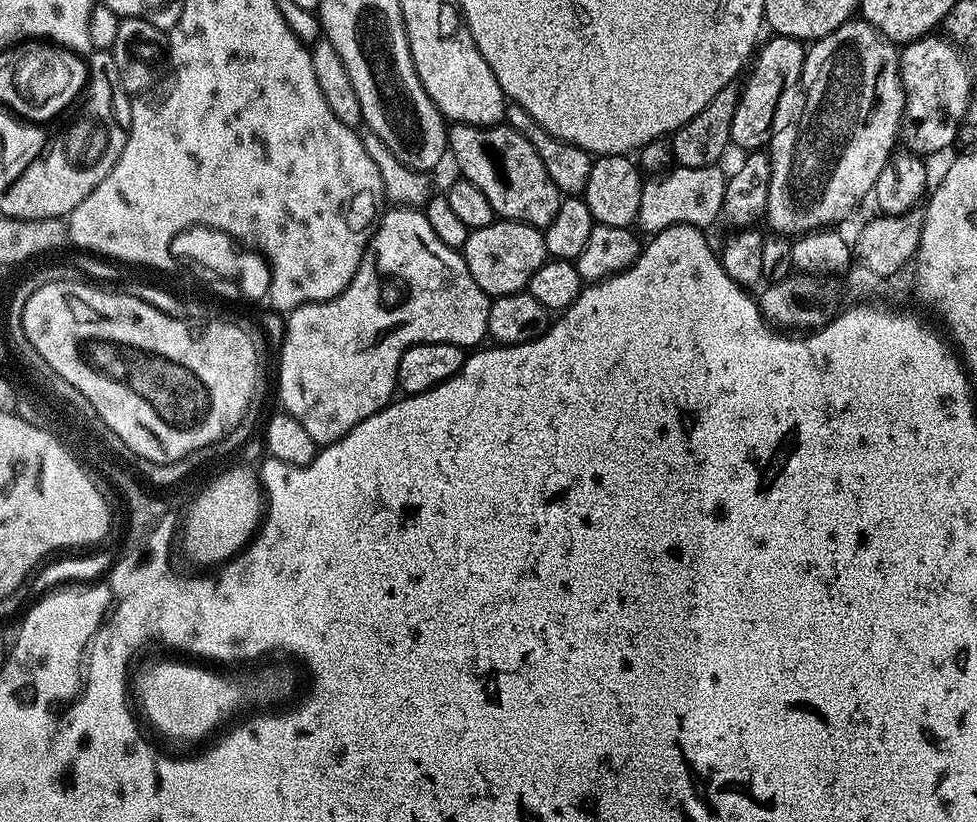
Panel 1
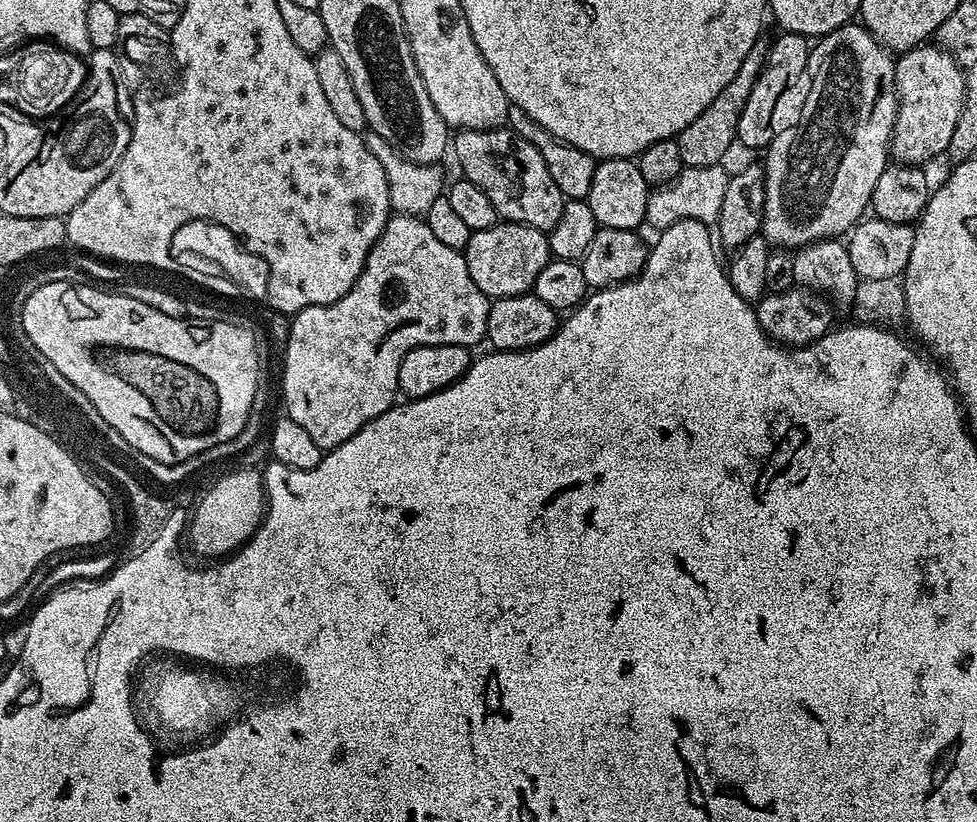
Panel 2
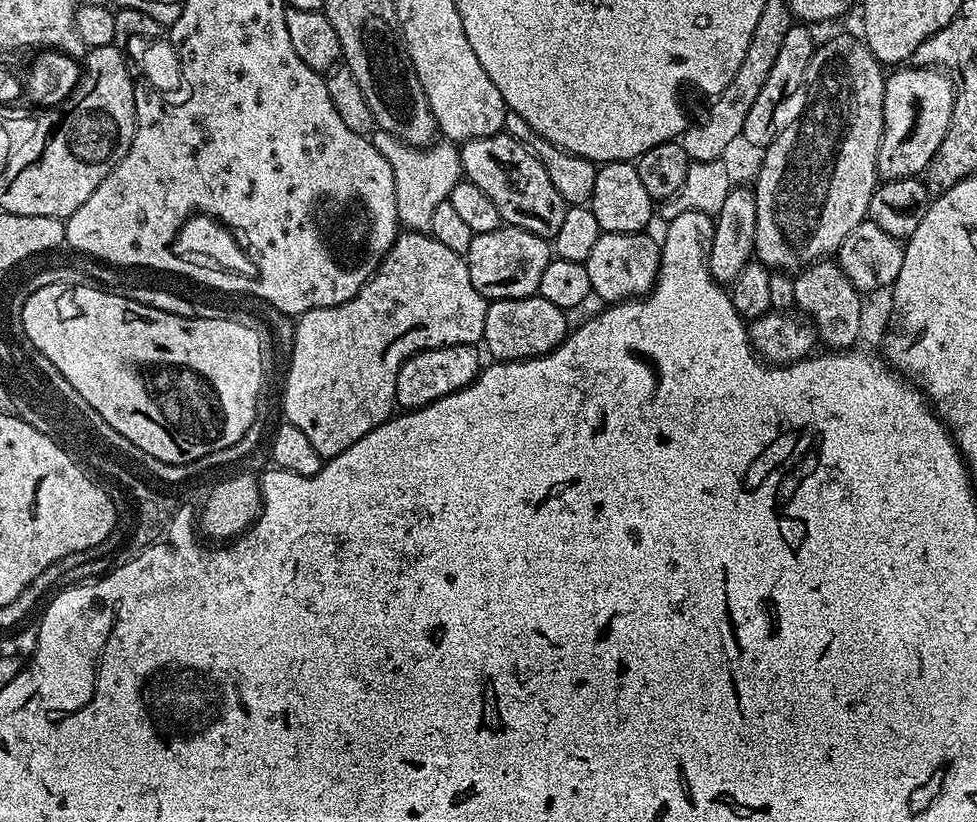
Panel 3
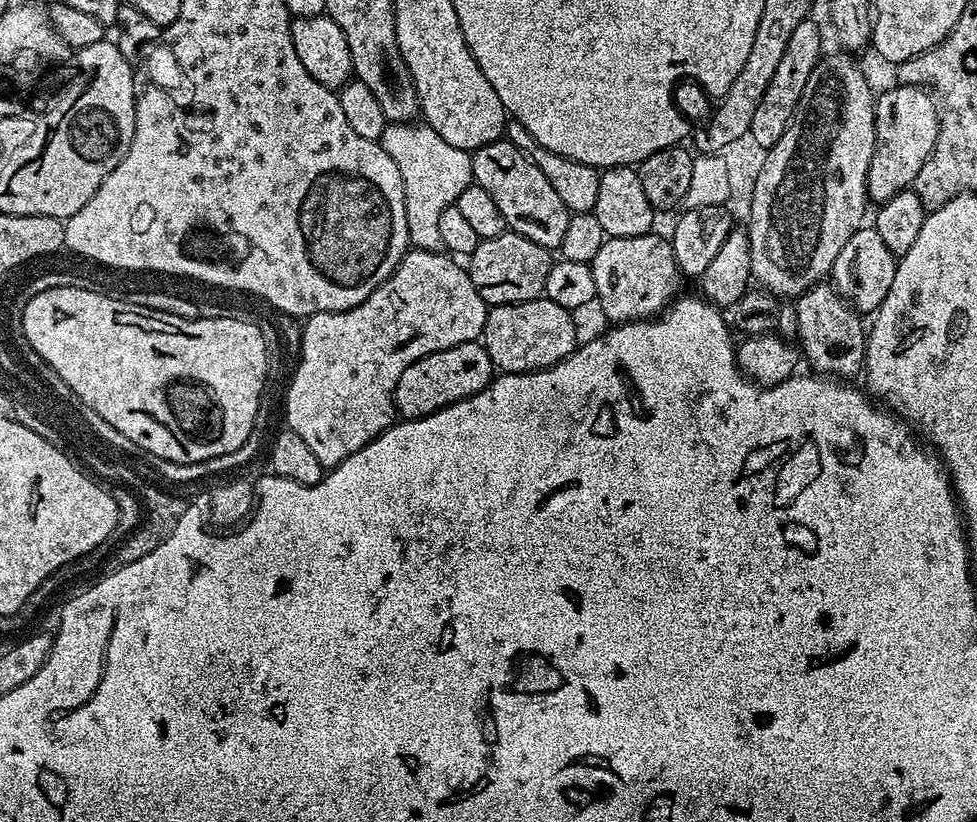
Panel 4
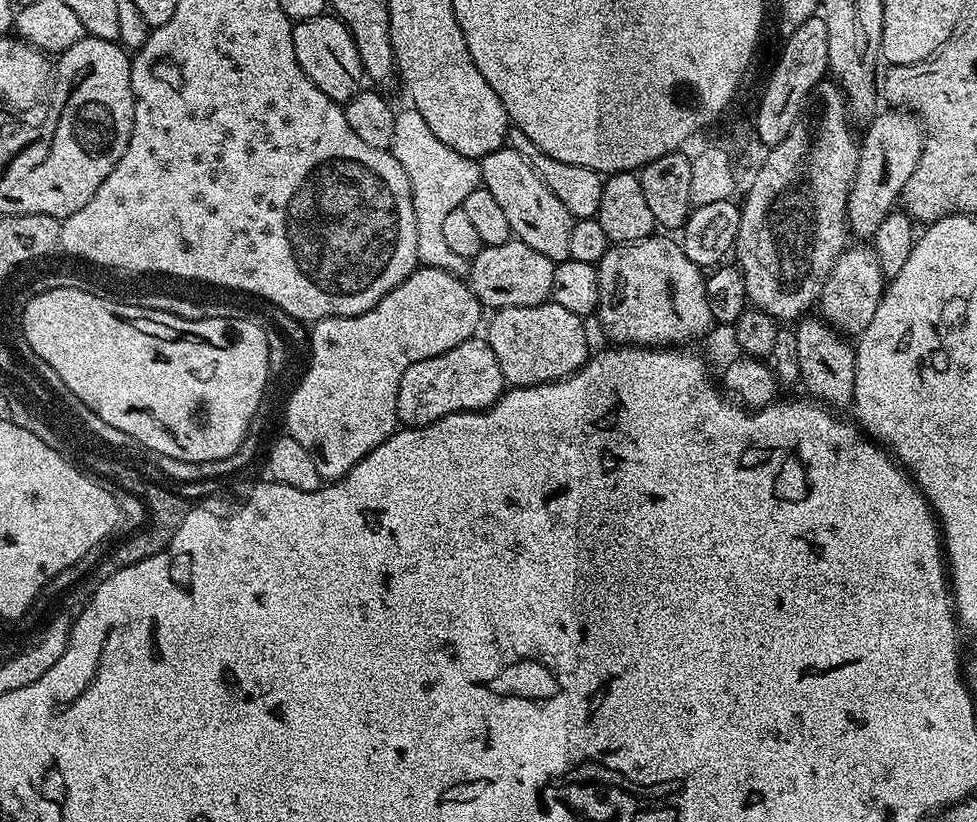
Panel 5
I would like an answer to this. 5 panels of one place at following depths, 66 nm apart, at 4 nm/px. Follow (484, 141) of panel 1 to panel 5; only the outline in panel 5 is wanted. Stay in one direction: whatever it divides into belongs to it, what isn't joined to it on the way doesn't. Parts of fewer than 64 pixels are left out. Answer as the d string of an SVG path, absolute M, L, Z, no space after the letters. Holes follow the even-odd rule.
M507 146L494 150L490 154L481 156L480 182L482 187L494 194L501 209L506 213L506 219L510 222L510 230L513 237L520 240L530 250L538 250L538 254L546 254L546 258L557 262L570 257L570 230L574 223L574 217L558 197L550 191L550 186L538 178L538 174L518 154L518 150Z

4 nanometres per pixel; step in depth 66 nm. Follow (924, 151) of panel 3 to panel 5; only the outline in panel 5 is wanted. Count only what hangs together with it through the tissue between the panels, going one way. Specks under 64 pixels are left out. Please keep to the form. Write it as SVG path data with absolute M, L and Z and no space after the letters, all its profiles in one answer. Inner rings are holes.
M908 110L887 111L881 111L867 121L864 140L862 136L859 141L860 157L848 195L848 227L851 235L860 242L871 241L880 223L897 207L902 190L906 182L910 182L910 174L914 174L924 149L926 132L923 127L920 129L921 121Z

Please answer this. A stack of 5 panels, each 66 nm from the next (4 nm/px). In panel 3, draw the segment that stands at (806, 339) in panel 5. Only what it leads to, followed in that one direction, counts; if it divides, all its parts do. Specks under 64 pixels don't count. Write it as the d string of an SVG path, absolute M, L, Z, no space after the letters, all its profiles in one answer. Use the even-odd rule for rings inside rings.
M835 259L817 260L794 276L795 307L810 318L821 345L832 350L848 350L860 340L859 327L862 314L862 292L843 272Z

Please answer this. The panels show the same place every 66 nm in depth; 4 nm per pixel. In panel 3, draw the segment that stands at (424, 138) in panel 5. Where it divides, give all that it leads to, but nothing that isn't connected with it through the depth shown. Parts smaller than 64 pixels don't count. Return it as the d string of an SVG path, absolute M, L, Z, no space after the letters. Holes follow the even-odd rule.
M380 129L375 130L370 139L394 172L395 201L401 225L409 231L428 232L431 229L435 207L447 200L450 190L463 177L459 151L446 142L432 144L427 148L410 148L408 144Z

